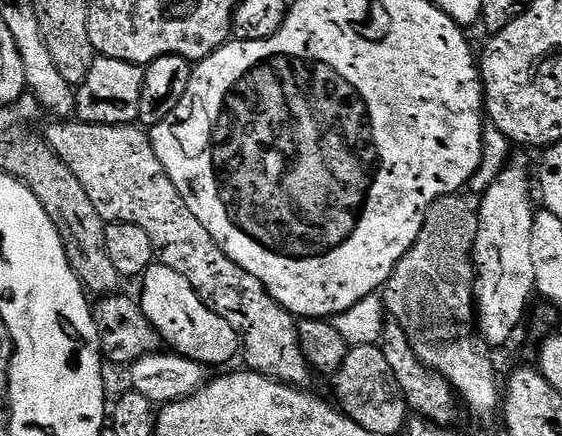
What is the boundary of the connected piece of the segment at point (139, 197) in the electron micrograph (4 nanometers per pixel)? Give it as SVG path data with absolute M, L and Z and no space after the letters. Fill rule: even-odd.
M59 120L54 123L56 126L51 126L48 130L45 130L46 137L53 140L53 145L61 156L63 163L69 167L69 169L74 172L77 176L77 180L81 180L81 184L85 188L85 192L93 200L93 204L97 208L97 212L101 217L103 217L104 223L107 224L118 224L120 222L128 222L134 226L143 226L145 232L149 232L151 241L155 243L155 249L157 251L157 258L162 265L173 268L177 272L181 272L185 277L187 277L191 283L194 285L195 290L203 297L203 301L207 303L211 309L217 311L219 314L222 314L232 326L235 327L236 331L244 332L243 330L248 330L249 333L255 334L258 330L264 330L265 333L271 334L271 339L268 340L267 346L271 349L271 367L265 370L267 377L269 378L278 378L288 384L303 384L303 381L307 378L307 373L309 373L309 367L304 361L303 352L300 346L300 343L297 341L297 322L292 315L281 312L281 307L270 294L266 293L263 289L263 285L260 284L251 274L247 274L243 271L242 268L238 266L234 260L228 254L224 252L223 249L218 246L218 244L213 241L209 236L209 232L201 224L201 220L197 220L194 209L189 205L188 199L184 195L179 193L179 189L171 183L171 177L167 175L167 170L163 167L161 160L153 144L151 143L150 133L142 125L132 124L130 126L94 126L91 122L81 122L78 120Z

